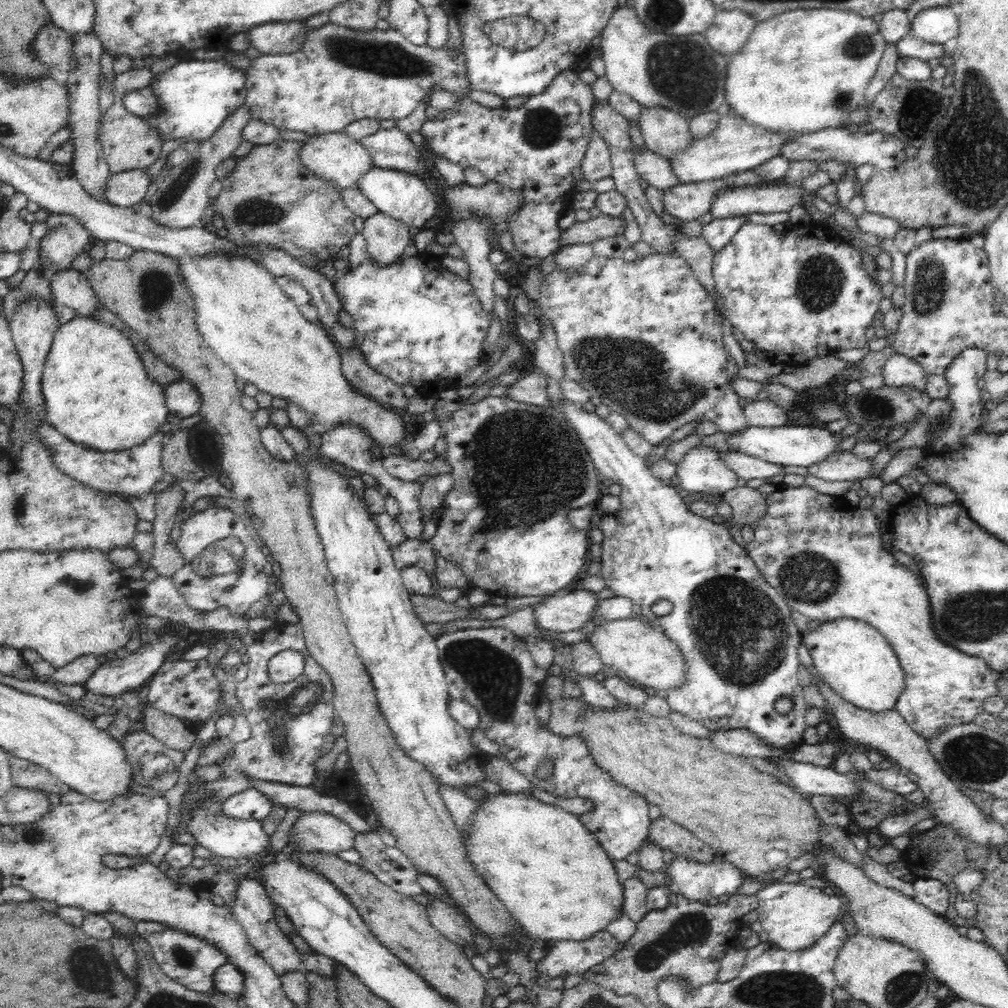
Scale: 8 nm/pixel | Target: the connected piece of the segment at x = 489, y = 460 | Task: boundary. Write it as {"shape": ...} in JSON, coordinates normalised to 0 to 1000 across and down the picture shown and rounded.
{"shape":[[[447,384],[438,388],[433,388],[430,392],[432,395],[431,411],[432,417],[437,420],[437,431],[439,431],[442,436],[441,455],[448,463],[447,472],[450,475],[449,484],[439,493],[438,512],[433,523],[433,528],[427,536],[417,537],[417,535],[401,536],[395,542],[389,542],[389,553],[391,553],[391,560],[398,565],[403,562],[415,561],[420,563],[422,567],[428,567],[430,563],[431,546],[435,552],[438,552],[440,556],[448,558],[458,564],[460,571],[464,573],[465,582],[474,582],[483,586],[487,590],[500,593],[510,592],[526,592],[526,591],[545,591],[550,590],[555,585],[562,583],[565,577],[569,577],[571,571],[577,562],[579,562],[579,554],[586,541],[585,533],[581,532],[581,527],[571,526],[563,516],[563,508],[567,504],[579,504],[579,501],[589,500],[595,490],[596,470],[591,466],[587,455],[583,450],[581,441],[577,439],[573,430],[567,424],[567,420],[560,414],[560,410],[554,408],[552,405],[532,403],[529,401],[520,401],[519,399],[512,399],[502,393],[482,393],[475,398],[462,398],[460,394],[454,391],[454,385]]]}

